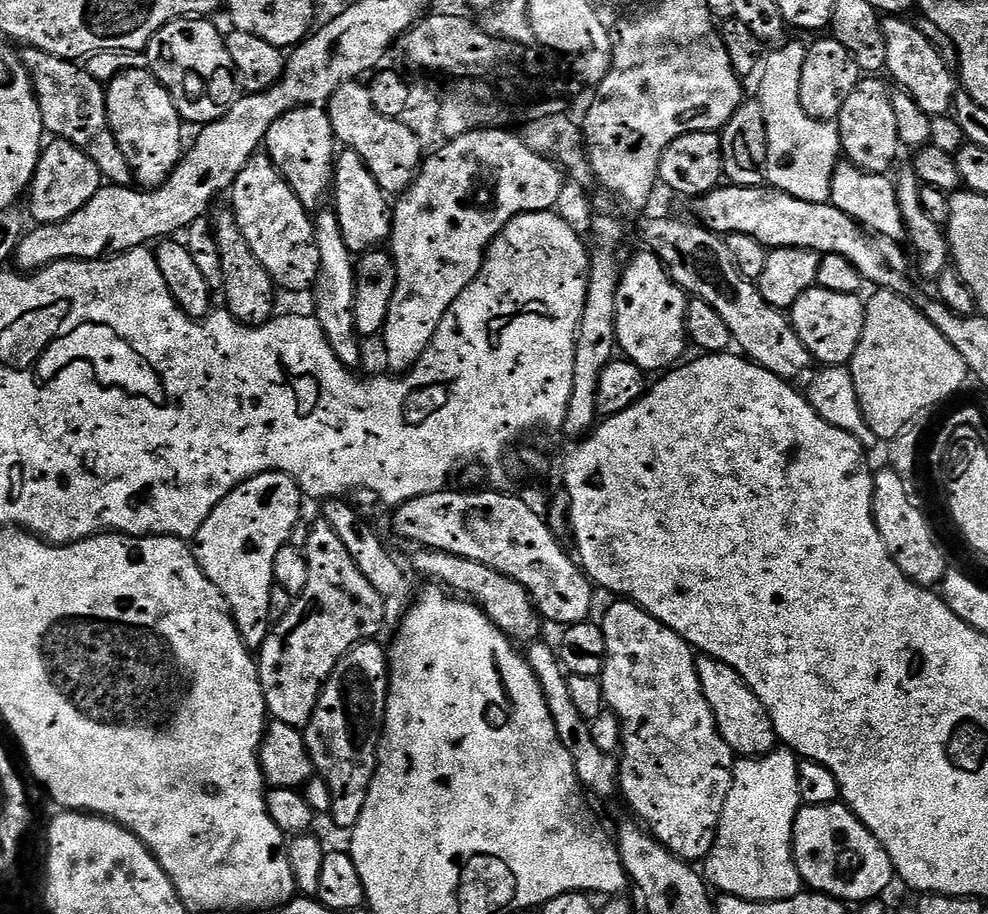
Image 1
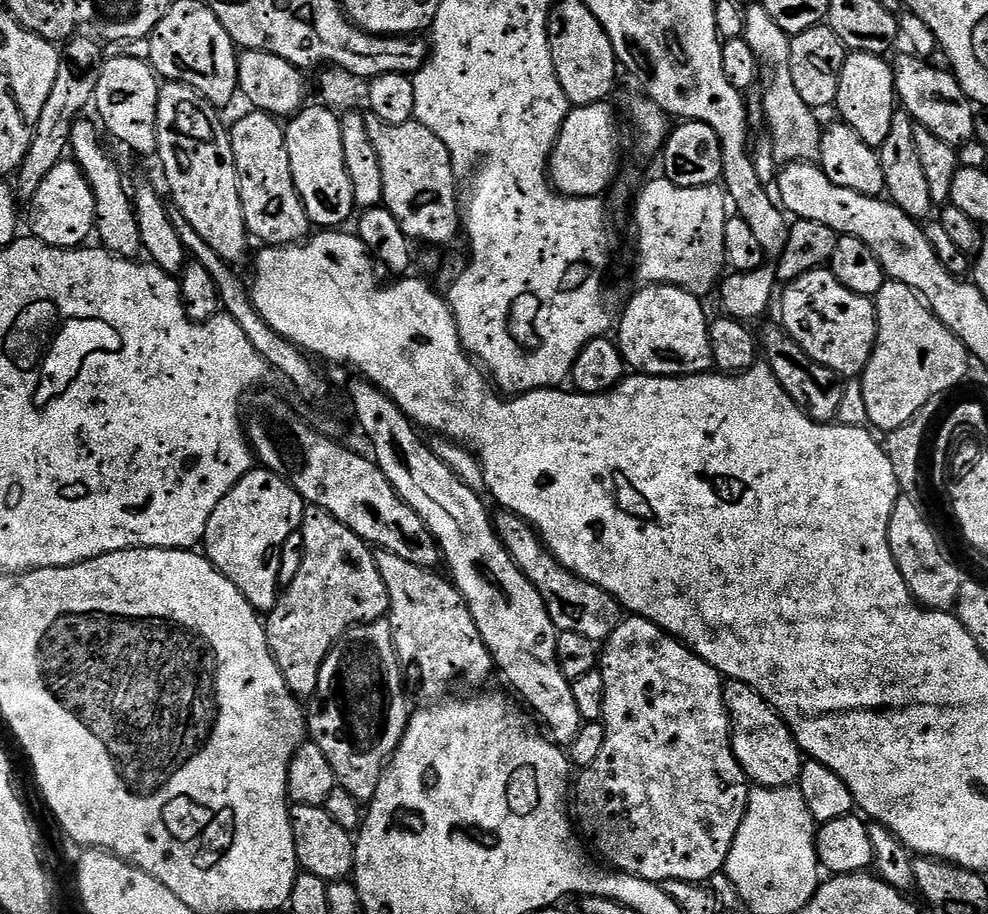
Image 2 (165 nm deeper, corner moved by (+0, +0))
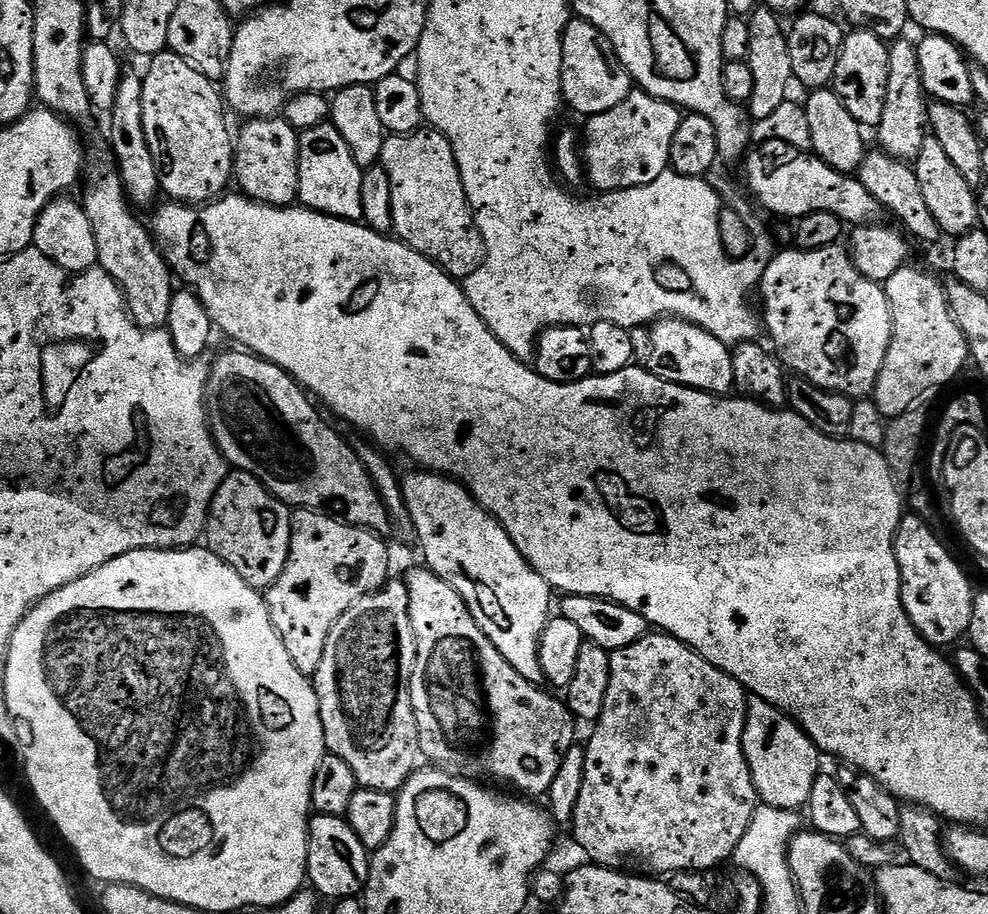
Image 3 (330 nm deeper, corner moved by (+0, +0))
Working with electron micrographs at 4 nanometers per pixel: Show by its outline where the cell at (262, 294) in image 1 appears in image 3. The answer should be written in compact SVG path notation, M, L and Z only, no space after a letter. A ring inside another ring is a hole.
M165 50L151 57L148 76L143 77L142 122L146 126L146 142L150 142L150 154L154 154L160 171L160 186L169 201L189 206L203 206L220 199L229 191L228 183L234 180L236 153L234 132L228 129L224 117L226 104L222 92L213 81L198 71L193 64L187 64L177 52Z

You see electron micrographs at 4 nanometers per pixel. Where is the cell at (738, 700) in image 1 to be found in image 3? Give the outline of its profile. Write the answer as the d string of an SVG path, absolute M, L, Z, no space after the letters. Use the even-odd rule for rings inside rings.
M749 695L742 746L757 797L767 807L800 810L807 805L810 790L814 790L816 777L822 771L822 753L792 717L779 712L770 702Z

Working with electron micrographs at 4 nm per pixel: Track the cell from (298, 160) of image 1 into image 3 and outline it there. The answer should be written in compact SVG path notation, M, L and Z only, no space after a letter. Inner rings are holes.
M331 124L316 126L314 130L299 133L300 137L300 194L299 203L327 216L336 216L340 220L363 221L362 214L362 178L365 169L354 162L346 138L338 134Z

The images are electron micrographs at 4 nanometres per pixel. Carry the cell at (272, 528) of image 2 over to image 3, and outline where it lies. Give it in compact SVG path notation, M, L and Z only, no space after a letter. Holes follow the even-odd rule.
M229 471L208 511L206 544L251 588L267 590L282 574L292 541L293 509L272 495L258 478L245 472Z

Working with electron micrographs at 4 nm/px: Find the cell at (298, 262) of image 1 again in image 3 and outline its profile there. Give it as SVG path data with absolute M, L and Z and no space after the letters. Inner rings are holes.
M283 118L248 120L245 125L245 128L238 132L238 139L234 144L234 180L237 185L240 183L239 191L257 204L269 204L275 208L295 205L300 194L300 137L296 129L288 125L287 120Z

